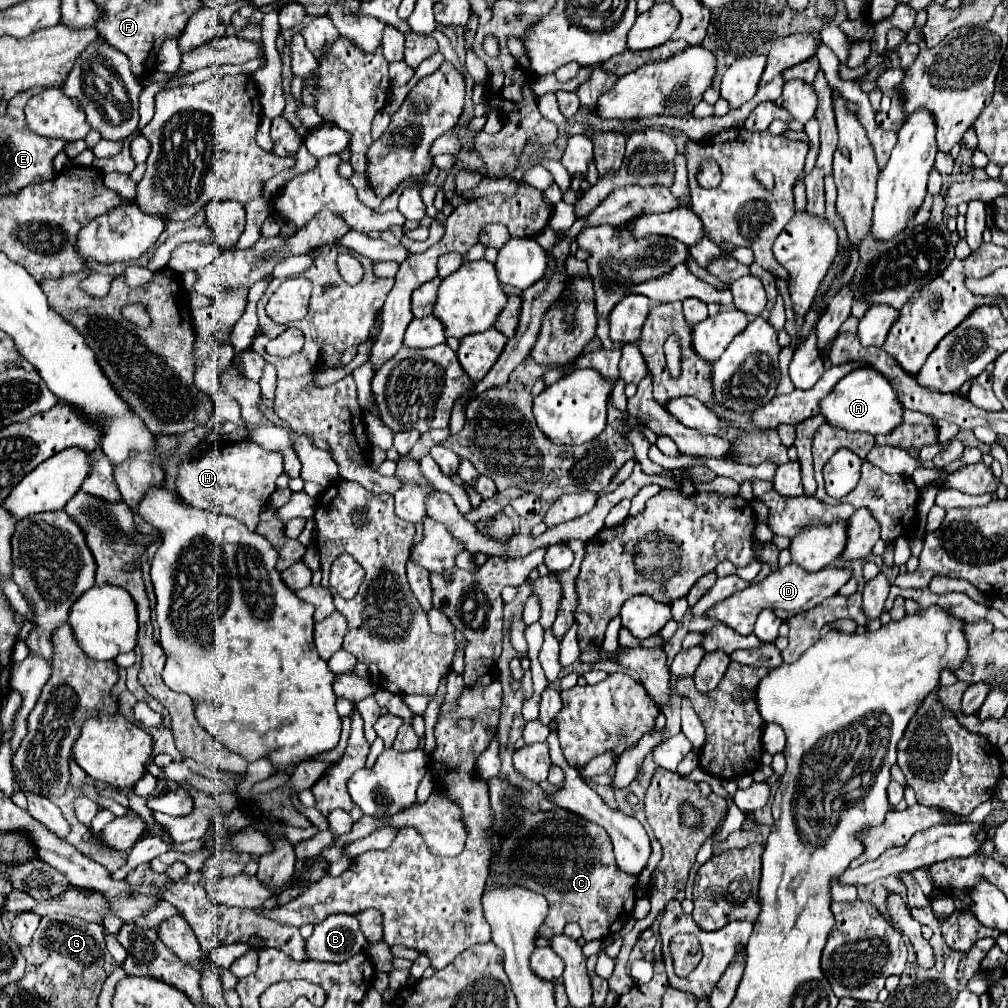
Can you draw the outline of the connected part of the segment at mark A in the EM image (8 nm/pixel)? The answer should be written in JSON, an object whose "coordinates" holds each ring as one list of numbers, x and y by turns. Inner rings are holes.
{"coordinates":[[862,367,856,369,854,373,848,373,834,385,834,389,822,399,820,405,820,415,826,419,828,425,836,429,846,429,846,431,860,431,860,433,870,433,870,435,886,435,890,429,896,429,902,421,902,405,886,377,882,377,878,371]]}

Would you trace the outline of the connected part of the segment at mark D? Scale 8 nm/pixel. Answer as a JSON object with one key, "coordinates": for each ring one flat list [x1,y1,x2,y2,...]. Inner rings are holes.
{"coordinates":[[790,563,782,569,772,571,764,581,754,583,754,585,750,585,748,589,744,589,740,593,734,593,734,597,728,597,726,601,720,601,718,605,714,605,714,609,706,611,706,617,736,629,736,633,750,635,752,629,754,629,756,615,762,609,770,609,782,621,786,621,786,619,790,619,790,615,808,611,808,609,820,605,824,599,836,595,838,589,850,579,850,575,852,575,850,569,830,569,830,567,826,567,822,571,816,571,816,573,806,573,798,565]]}

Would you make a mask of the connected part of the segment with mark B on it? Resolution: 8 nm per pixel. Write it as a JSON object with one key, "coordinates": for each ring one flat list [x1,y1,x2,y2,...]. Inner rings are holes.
{"coordinates":[[330,915,314,927,314,935,306,941,306,951,316,961,342,963,364,949,366,939,354,915]]}

